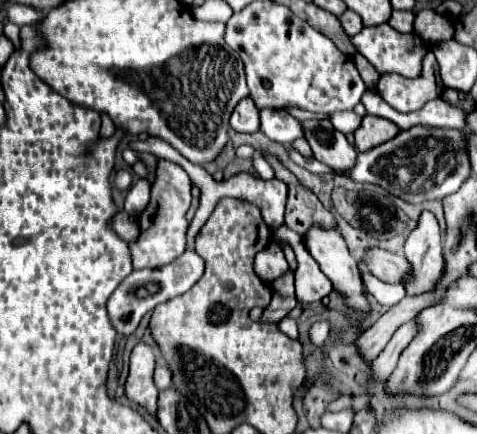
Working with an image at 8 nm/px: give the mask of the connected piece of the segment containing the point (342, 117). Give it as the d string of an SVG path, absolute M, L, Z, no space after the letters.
M336 112L330 116L330 120L332 120L334 128L342 134L350 134L356 128L360 128L360 124L362 124L362 118L354 112Z

